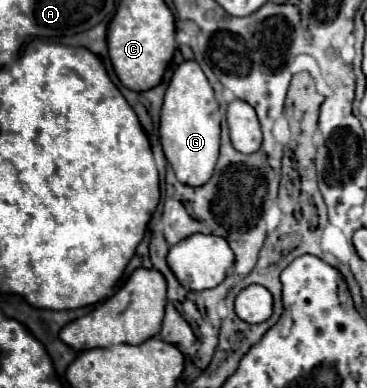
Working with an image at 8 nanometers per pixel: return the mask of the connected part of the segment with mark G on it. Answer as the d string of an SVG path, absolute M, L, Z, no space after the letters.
M196 60L182 62L170 80L160 110L160 142L182 184L196 188L210 180L220 148L220 112L214 90Z

